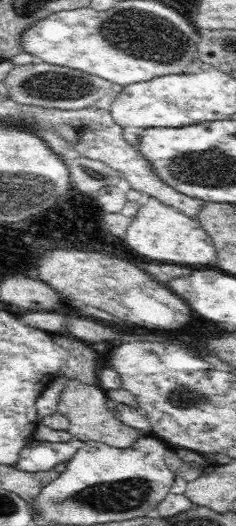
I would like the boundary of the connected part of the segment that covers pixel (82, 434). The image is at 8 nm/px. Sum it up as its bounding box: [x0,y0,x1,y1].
[57,379,142,448]

